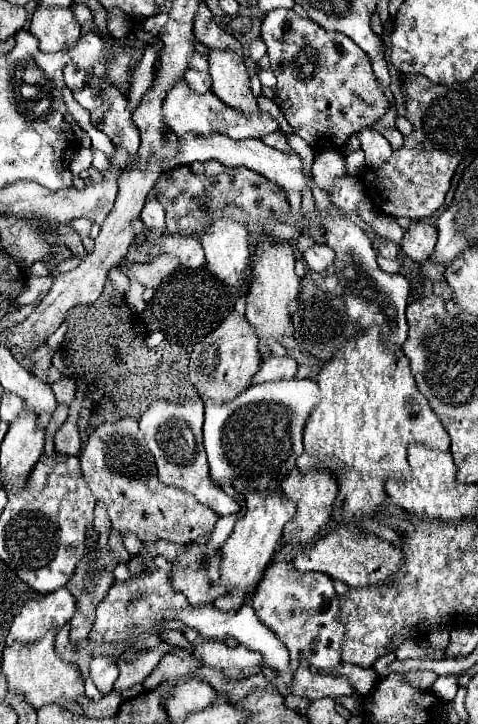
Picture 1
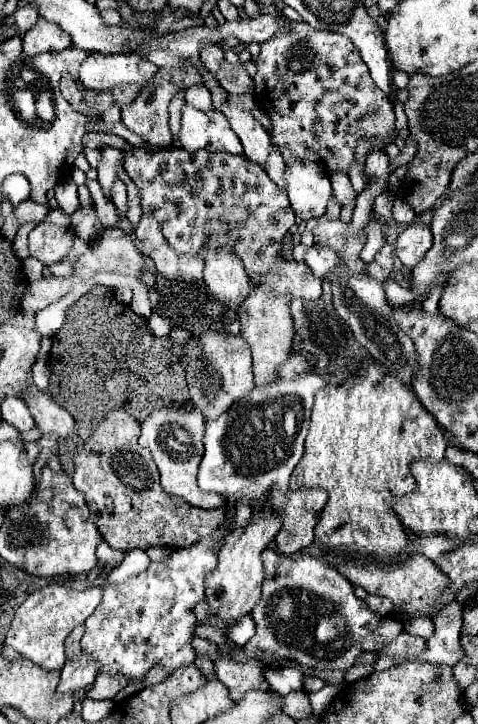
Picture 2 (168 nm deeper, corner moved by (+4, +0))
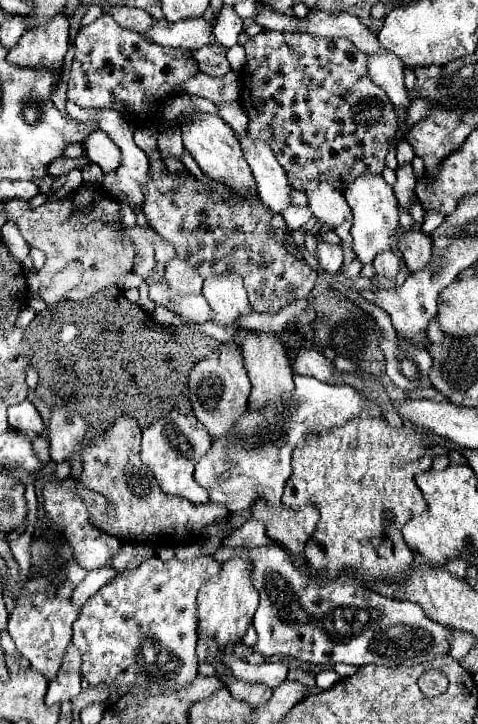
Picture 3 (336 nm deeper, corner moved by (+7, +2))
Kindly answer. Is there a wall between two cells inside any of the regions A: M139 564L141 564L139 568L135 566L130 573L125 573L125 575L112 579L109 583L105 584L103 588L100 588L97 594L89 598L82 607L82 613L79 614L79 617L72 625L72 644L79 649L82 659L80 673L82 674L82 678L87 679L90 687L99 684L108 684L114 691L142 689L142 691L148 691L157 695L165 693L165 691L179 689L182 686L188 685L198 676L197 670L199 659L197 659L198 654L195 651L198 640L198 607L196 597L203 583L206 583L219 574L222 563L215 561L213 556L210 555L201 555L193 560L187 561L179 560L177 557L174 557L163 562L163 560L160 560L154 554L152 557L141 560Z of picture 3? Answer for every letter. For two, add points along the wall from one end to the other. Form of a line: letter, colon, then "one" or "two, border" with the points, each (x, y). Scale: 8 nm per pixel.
A: one

